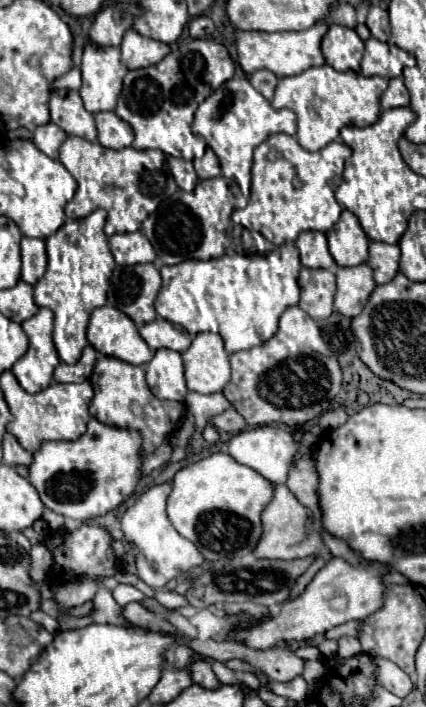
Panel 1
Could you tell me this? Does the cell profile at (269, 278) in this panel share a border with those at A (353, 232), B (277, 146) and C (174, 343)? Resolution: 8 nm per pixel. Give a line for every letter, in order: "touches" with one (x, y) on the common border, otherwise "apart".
A: apart
B: touches (284, 242)
C: touches (176, 325)

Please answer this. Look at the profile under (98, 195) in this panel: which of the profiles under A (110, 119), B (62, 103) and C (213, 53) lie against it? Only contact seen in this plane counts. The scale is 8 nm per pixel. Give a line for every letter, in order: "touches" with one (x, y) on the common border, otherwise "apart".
A: touches (111, 148)
B: touches (82, 137)
C: touches (150, 149)

